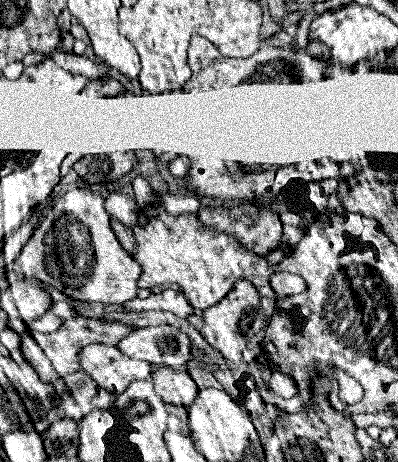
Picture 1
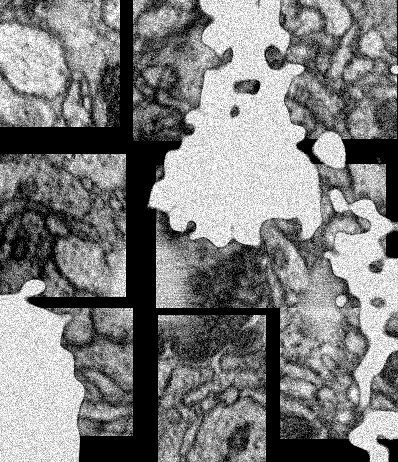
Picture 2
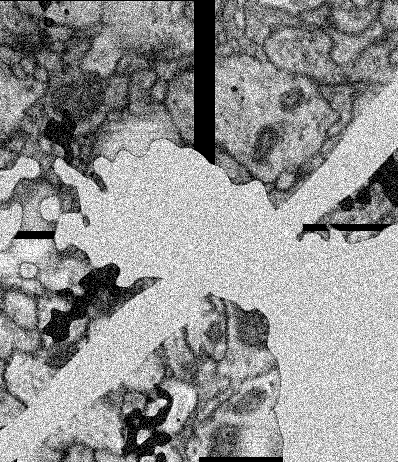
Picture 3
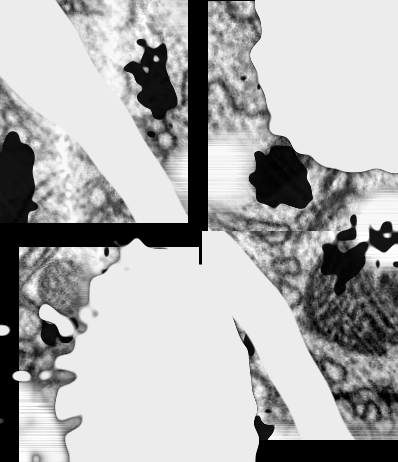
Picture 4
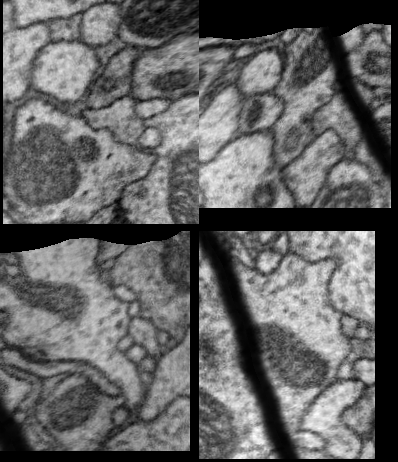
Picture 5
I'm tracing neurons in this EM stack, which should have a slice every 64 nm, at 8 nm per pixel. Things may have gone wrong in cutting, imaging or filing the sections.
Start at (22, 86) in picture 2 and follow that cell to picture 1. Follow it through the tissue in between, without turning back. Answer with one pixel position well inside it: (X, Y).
(96, 6)

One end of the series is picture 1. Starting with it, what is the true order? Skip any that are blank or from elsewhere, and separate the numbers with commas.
1, 4, 5, 3, 2

